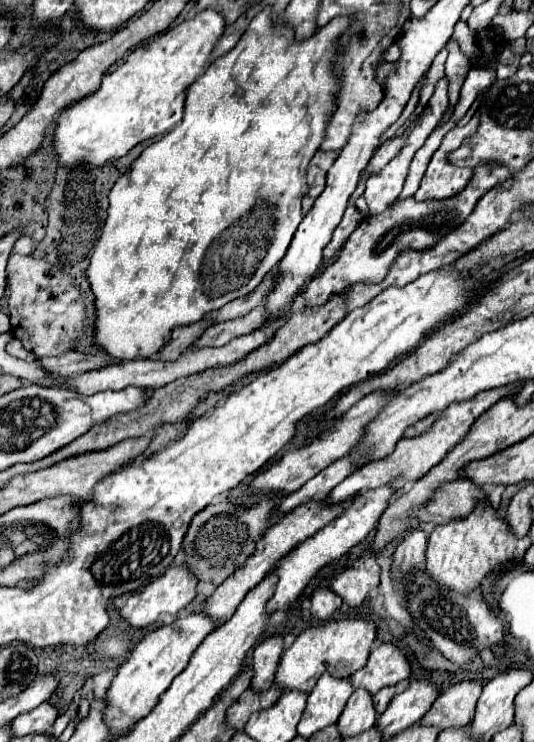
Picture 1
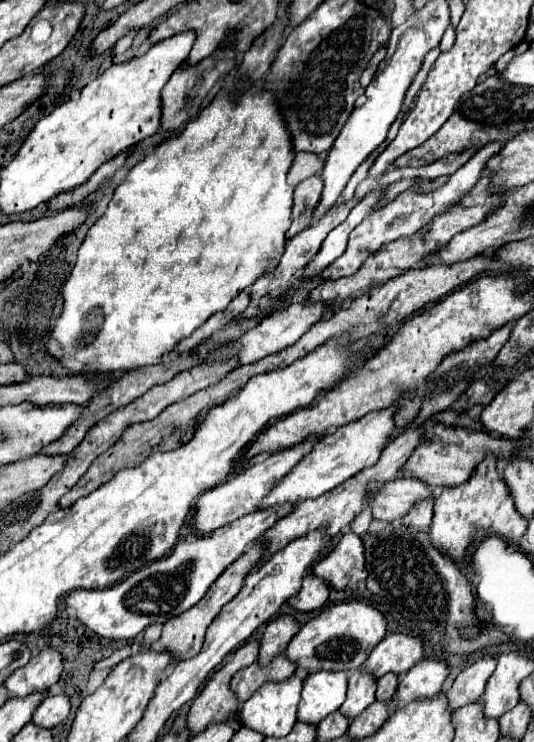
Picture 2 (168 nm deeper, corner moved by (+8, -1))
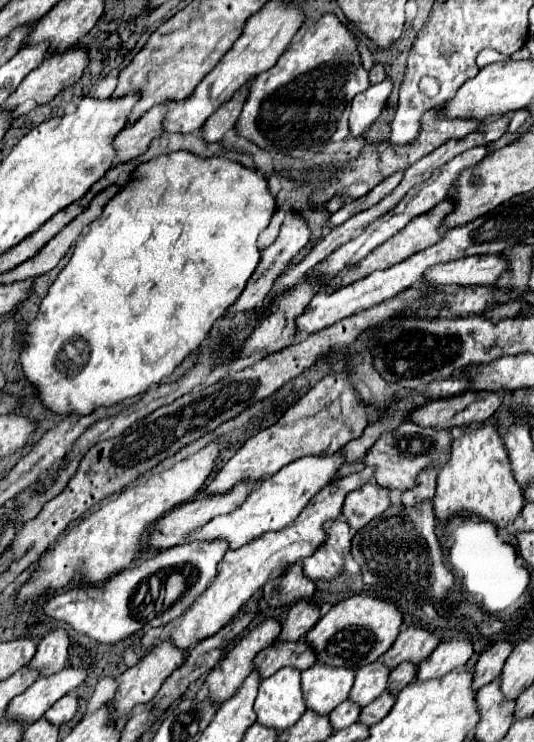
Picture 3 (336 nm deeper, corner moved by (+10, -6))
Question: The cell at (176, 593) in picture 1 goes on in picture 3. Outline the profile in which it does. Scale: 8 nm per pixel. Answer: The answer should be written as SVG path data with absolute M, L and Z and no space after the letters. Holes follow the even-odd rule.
M224 538L208 542L186 542L158 552L154 558L142 560L132 568L112 576L108 584L100 588L72 588L72 592L62 592L54 596L46 606L46 616L70 624L76 632L100 642L114 644L130 638L136 632L146 632L154 626L164 626L180 618L196 598L210 586L218 576L218 566L228 552L228 542ZM174 578L170 588L168 580Z

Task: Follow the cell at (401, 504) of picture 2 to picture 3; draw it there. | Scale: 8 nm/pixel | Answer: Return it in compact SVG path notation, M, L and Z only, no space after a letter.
M366 484L350 492L344 500L344 516L354 532L364 528L370 520L378 518L388 508L390 508L390 490L378 484Z

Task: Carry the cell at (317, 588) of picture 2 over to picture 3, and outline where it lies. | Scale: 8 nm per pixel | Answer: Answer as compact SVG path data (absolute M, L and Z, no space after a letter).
M296 562L288 572L282 576L280 592L270 600L270 606L290 606L298 600L310 600L316 594L316 586L308 580L302 572L302 564Z

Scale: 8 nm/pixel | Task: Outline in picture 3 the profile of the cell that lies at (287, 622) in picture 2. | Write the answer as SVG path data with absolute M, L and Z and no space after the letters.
M300 600L290 610L288 616L282 620L282 632L278 634L276 642L298 642L306 636L306 632L316 624L320 618L320 608L312 602Z

